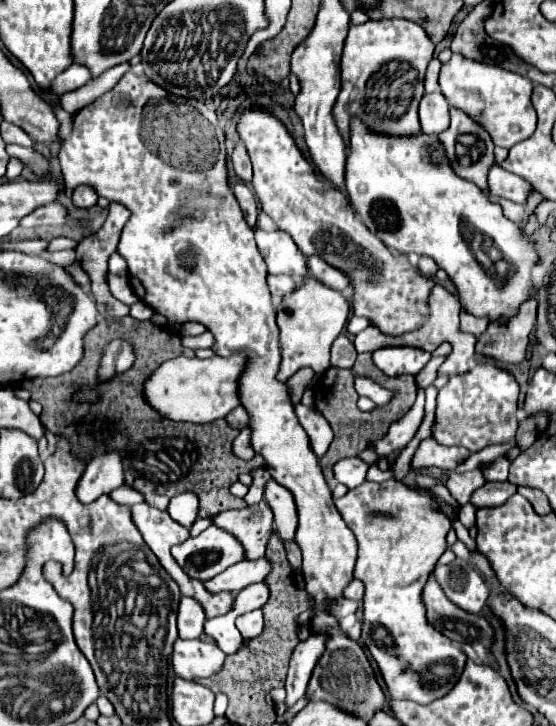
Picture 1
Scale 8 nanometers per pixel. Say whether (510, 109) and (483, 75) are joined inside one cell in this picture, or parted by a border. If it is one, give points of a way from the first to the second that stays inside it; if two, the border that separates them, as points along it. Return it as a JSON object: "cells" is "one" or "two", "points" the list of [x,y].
{"cells":"one","points":[[508,109],[498,84]]}

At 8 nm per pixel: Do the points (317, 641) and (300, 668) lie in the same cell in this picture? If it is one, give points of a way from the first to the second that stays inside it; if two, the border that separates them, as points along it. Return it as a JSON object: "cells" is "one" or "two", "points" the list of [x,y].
{"cells":"one","points":[[306,655]]}

